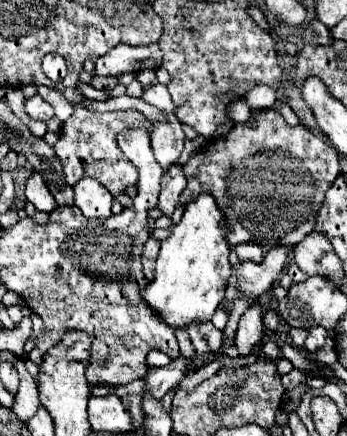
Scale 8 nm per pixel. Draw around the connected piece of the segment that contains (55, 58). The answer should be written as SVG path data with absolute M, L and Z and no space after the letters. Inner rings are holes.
M57 53L45 55L42 61L42 68L47 77L54 82L59 82L67 75L65 60Z

